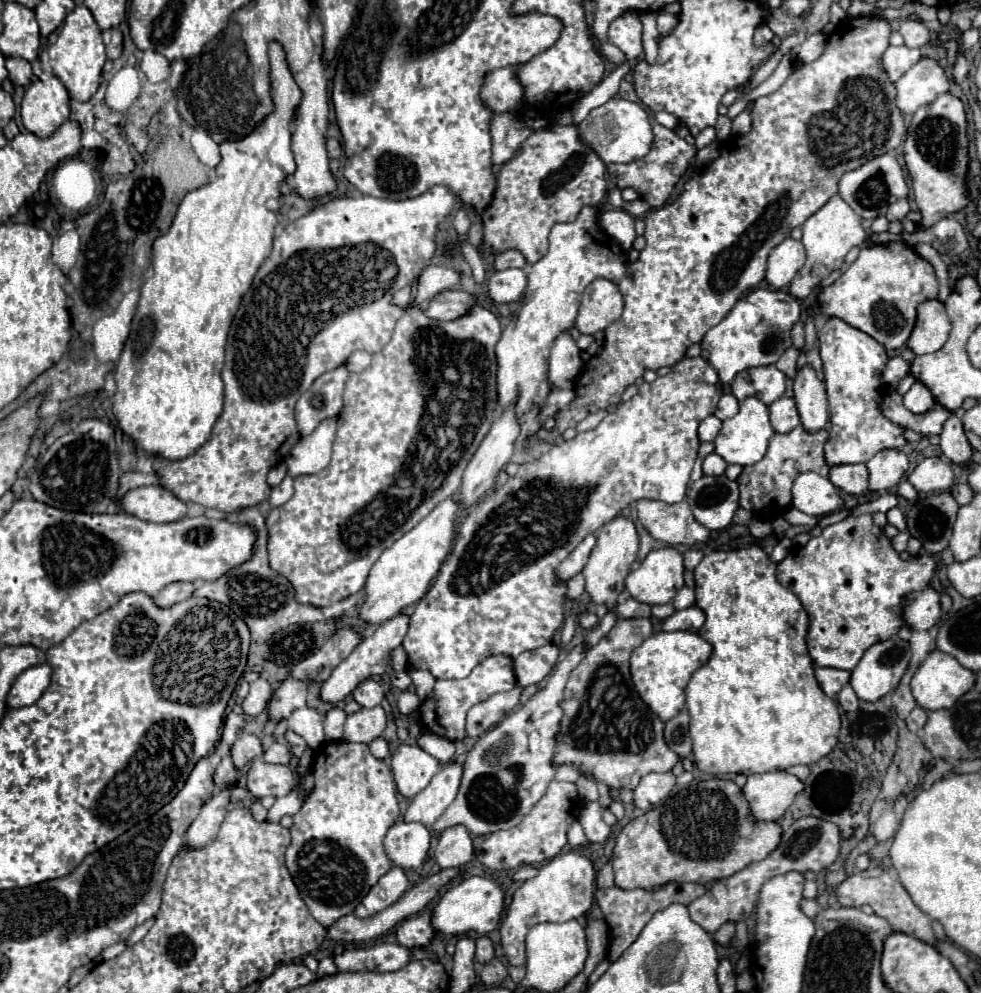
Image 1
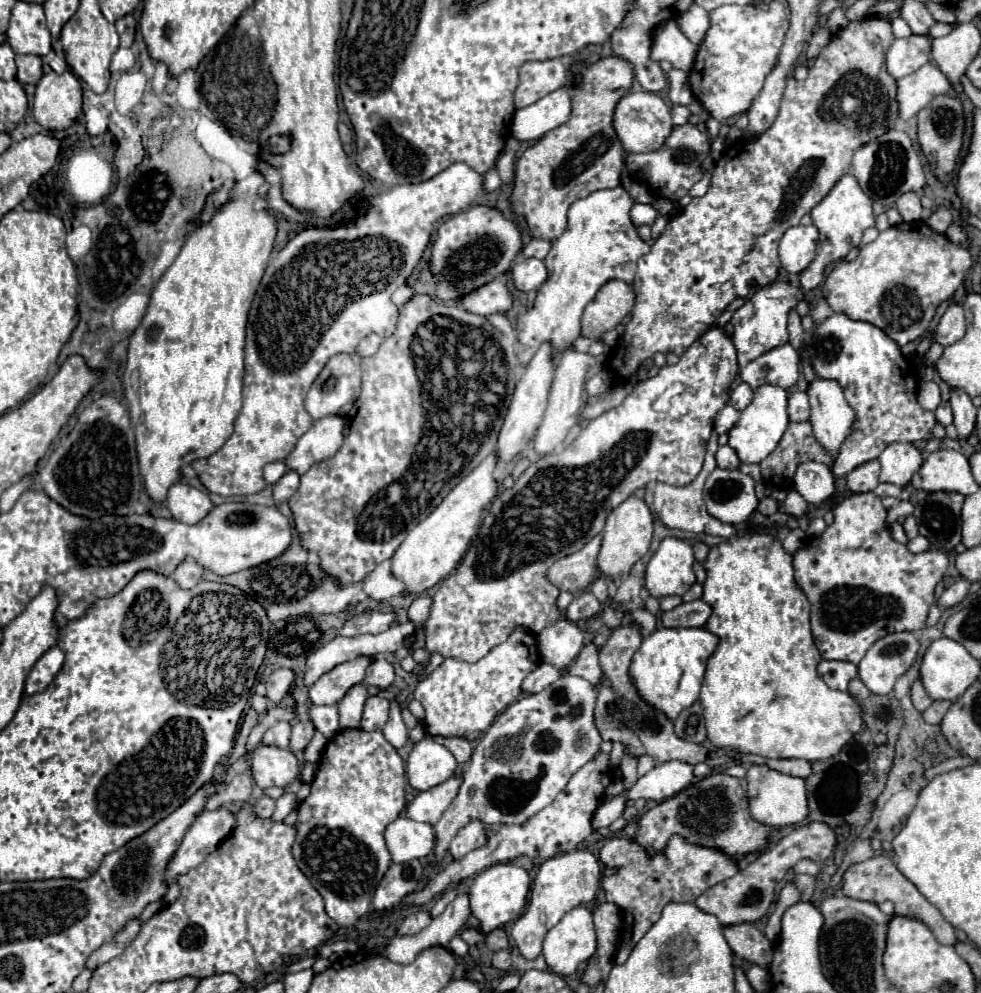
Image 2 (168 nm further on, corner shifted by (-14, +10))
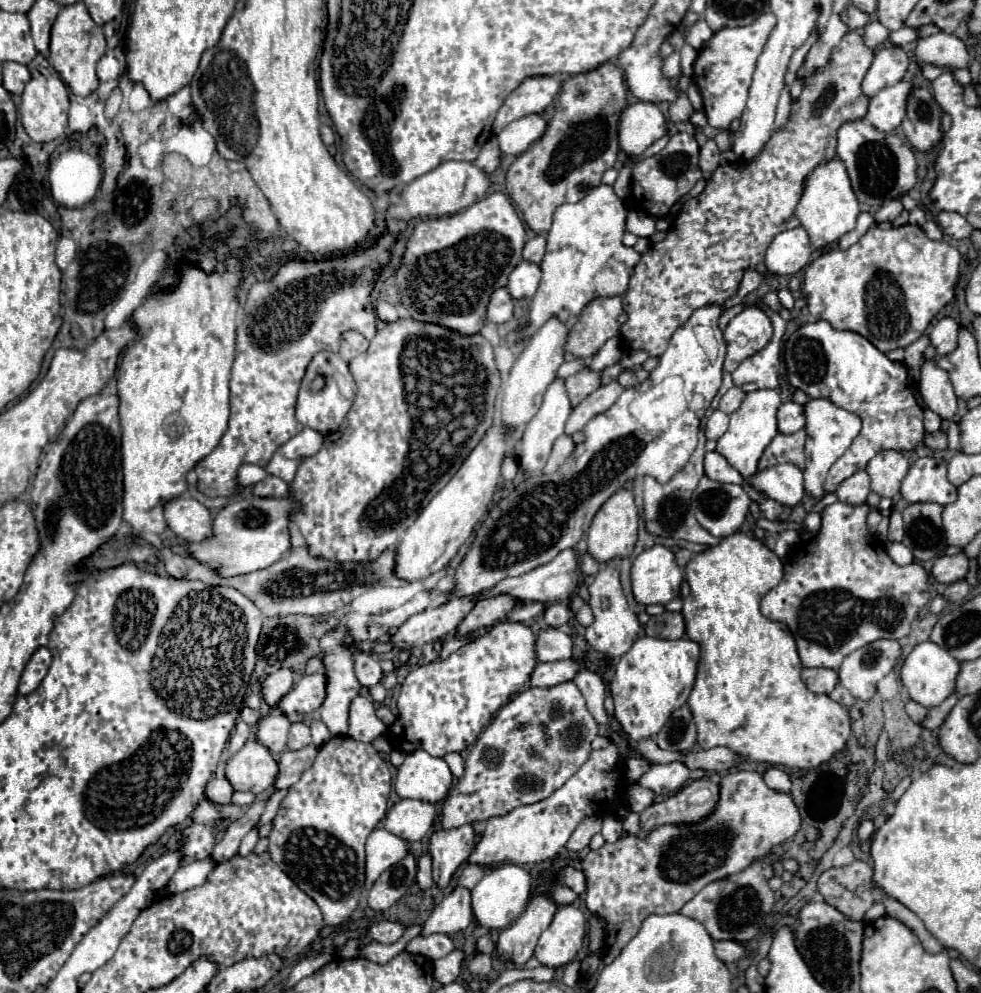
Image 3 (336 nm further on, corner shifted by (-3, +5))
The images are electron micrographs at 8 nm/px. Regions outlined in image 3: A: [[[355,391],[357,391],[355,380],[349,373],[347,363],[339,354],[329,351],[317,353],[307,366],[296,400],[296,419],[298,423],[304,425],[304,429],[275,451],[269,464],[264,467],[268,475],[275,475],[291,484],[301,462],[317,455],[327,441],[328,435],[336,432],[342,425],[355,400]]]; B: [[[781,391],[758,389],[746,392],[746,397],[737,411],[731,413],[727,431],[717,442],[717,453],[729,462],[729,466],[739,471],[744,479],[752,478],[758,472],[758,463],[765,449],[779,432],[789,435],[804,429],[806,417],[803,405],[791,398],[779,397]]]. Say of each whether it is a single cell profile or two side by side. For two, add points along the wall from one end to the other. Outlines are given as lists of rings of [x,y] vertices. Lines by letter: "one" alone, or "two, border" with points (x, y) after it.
A: two, border (304, 427), (310, 426), (326, 437)
B: two, border (784, 400), (776, 410), (775, 416), (777, 428), (780, 431)

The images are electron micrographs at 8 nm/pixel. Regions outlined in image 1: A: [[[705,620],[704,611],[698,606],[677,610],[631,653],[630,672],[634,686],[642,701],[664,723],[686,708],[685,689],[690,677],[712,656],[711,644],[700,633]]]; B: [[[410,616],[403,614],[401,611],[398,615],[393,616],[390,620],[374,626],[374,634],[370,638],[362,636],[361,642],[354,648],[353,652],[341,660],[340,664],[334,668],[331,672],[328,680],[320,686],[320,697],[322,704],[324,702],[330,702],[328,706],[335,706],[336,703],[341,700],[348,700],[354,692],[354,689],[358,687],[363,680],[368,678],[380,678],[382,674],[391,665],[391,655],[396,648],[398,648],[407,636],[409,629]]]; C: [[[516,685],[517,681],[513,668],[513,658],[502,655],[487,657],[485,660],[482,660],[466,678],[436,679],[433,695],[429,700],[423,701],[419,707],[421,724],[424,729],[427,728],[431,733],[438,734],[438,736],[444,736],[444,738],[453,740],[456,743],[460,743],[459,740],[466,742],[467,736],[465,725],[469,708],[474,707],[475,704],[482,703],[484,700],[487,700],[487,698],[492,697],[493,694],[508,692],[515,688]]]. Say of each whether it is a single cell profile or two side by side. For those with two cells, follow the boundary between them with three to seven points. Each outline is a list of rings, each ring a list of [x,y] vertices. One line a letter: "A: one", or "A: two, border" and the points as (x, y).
A: two, border (660, 629), (680, 630), (699, 632)
B: one
C: one

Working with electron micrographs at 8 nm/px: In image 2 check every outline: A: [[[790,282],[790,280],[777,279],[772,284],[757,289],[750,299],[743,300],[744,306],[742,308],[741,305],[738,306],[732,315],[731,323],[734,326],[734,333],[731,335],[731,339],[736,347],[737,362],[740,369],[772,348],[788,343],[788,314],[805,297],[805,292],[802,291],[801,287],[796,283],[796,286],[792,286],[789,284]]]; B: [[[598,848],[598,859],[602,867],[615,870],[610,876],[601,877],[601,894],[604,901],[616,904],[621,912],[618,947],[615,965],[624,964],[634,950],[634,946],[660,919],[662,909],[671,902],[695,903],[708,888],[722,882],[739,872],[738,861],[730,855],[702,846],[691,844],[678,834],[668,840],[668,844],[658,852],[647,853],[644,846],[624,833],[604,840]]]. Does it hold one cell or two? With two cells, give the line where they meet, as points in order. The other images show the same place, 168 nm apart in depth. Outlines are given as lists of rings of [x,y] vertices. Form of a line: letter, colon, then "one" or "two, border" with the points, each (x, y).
A: one
B: one

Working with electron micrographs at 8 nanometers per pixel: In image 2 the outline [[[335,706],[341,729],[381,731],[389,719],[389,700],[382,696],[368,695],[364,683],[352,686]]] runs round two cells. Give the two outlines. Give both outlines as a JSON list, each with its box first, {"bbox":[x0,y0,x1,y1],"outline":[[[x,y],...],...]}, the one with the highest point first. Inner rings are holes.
[{"bbox":[337,683,368,729],"outline":[[[364,683],[355,684],[348,690],[344,698],[337,702],[339,724],[341,729],[361,728],[361,718],[368,698],[367,686]]]},{"bbox":[361,696,389,730],"outline":[[[370,696],[366,698],[363,715],[361,718],[361,730],[383,730],[389,719],[389,700],[382,696]]]}]

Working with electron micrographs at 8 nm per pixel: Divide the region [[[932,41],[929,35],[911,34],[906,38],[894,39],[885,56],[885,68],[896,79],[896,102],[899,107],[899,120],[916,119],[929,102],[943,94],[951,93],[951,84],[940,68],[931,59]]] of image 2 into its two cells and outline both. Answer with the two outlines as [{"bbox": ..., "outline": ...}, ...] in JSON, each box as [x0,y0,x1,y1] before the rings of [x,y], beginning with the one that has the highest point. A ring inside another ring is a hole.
[{"bbox":[885,34,932,80],"outline":[[[911,34],[894,39],[885,56],[885,68],[896,80],[909,76],[931,62],[932,41],[929,35]]]},{"bbox":[896,62,951,120],"outline":[[[927,62],[909,76],[896,80],[896,102],[899,120],[916,119],[929,102],[943,94],[951,93],[951,84],[936,63]]]}]

